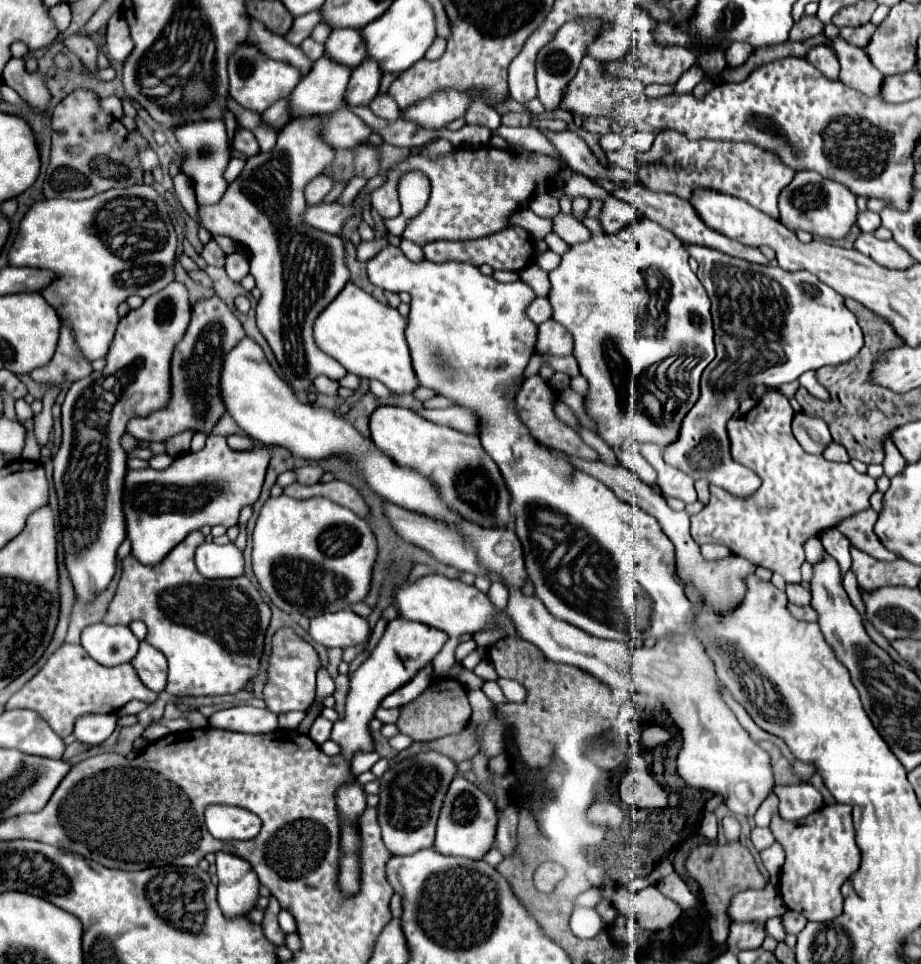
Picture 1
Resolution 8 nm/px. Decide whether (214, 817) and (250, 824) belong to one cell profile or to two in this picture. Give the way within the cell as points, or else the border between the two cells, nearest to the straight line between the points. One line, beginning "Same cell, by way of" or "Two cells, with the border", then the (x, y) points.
Same cell, by way of (232, 812)

